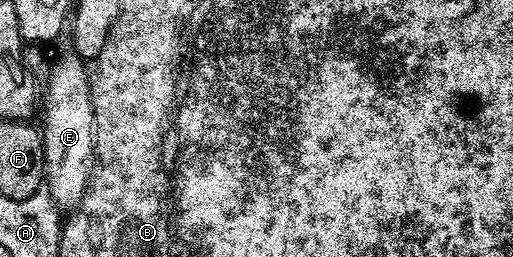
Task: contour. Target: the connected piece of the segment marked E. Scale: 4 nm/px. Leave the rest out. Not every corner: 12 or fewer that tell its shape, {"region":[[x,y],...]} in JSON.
{"region":[[53,59],[40,121],[59,207],[86,192],[94,156],[88,66]]}

